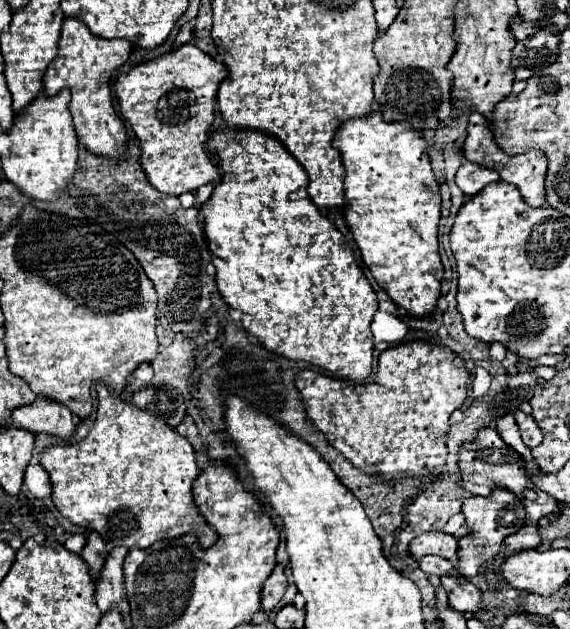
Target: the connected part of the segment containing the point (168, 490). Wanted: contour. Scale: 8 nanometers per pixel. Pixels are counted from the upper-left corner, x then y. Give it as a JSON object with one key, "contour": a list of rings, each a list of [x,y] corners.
{"contour":[[[97,385],[97,403],[99,405],[97,405],[95,427],[89,431],[89,435],[83,441],[73,443],[73,445],[51,445],[41,455],[41,465],[49,473],[51,483],[53,483],[53,503],[55,503],[57,511],[63,517],[67,517],[71,523],[75,523],[75,525],[79,525],[83,529],[89,529],[89,531],[97,531],[101,535],[101,539],[107,543],[109,549],[111,547],[127,547],[127,549],[131,549],[131,547],[143,547],[143,549],[147,549],[155,541],[175,539],[175,537],[181,537],[181,535],[195,535],[199,539],[199,545],[203,549],[211,547],[217,541],[217,533],[207,525],[205,517],[199,515],[199,509],[197,509],[197,505],[193,501],[193,481],[199,475],[199,467],[197,467],[197,459],[195,459],[195,451],[193,451],[191,443],[185,437],[181,437],[177,431],[173,431],[167,423],[163,423],[161,419],[155,419],[151,413],[141,411],[135,405],[125,403],[121,399],[115,399],[105,385]]]}

